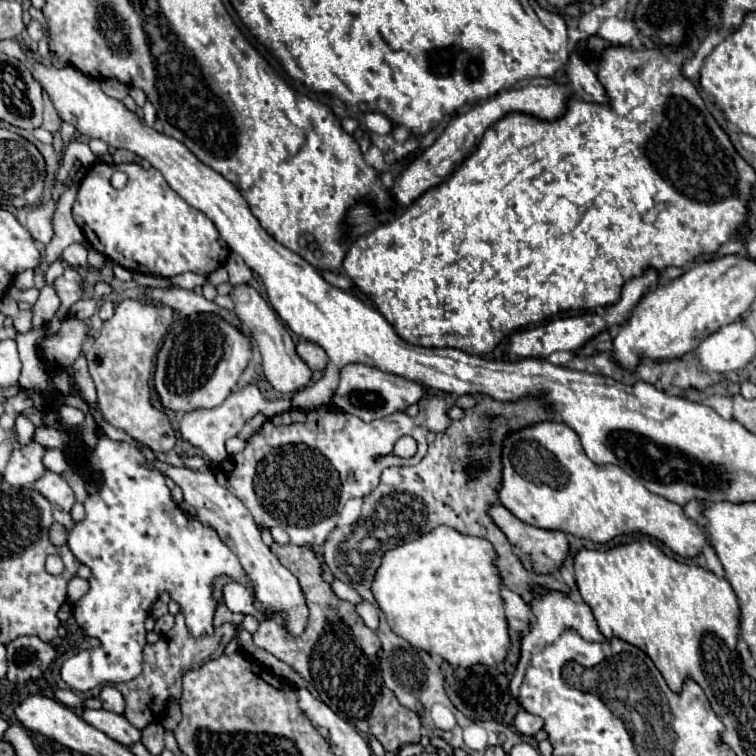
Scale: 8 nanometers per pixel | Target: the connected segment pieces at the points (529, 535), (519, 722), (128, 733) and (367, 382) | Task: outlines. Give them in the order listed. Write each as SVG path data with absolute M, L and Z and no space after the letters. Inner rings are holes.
M501 504L491 508L491 518L493 522L497 522L497 526L501 528L501 532L509 538L515 556L521 560L525 570L531 570L535 574L555 574L555 570L559 570L567 558L567 550L569 550L569 540L565 532L557 532L557 530L541 530L535 526L529 526L525 522L521 522L519 518L515 518L507 508L503 508Z
M521 708L515 716L515 728L525 736L535 736L543 728L543 720Z
M83 708L81 718L91 724L93 728L105 732L109 738L129 746L133 742L141 740L141 732L121 714L113 714L109 710L91 710L91 708Z
M347 364L341 370L341 382L333 394L333 404L343 408L347 414L359 416L365 422L373 422L397 410L407 410L407 406L417 404L425 394L427 394L427 388L421 382L407 380L391 372L383 372L367 364Z

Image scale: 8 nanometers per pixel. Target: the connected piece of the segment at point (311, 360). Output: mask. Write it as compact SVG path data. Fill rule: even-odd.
M301 342L297 346L297 354L307 362L307 366L311 370L325 370L325 366L329 362L325 350L321 350L321 346L311 344L311 342Z

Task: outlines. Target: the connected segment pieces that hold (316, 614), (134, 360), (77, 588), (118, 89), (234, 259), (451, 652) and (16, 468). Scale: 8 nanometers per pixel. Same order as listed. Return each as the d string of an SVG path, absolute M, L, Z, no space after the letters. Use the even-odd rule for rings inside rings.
M273 544L271 552L301 584L305 604L309 608L307 628L301 636L291 636L285 626L285 616L275 614L275 618L261 622L253 642L289 664L317 690L319 698L333 712L351 722L359 732L375 736L387 752L397 754L397 750L405 744L419 744L423 726L419 714L403 708L395 694L383 684L377 656L381 650L377 634L363 624L353 604L339 600L333 594L331 586L321 578L321 562L315 552L309 546L295 544Z
M127 298L119 302L113 318L103 322L101 334L93 340L91 348L85 354L91 378L97 386L99 410L103 418L111 426L127 432L131 438L137 438L141 444L161 454L173 450L177 442L177 432L173 430L165 410L157 410L151 404L149 378L159 342L173 322L173 314L175 312L169 306Z
M75 576L71 582L69 582L69 600L71 602L77 602L83 594L85 594L85 590L89 590L89 582L87 580L83 580L83 578L79 578L79 576Z
M113 78L101 80L101 90L103 90L107 96L115 98L115 100L123 100L123 98L127 96L127 92L129 92L129 88L127 88L125 84L121 84L121 82L113 80Z
M229 256L225 262L225 268L229 272L229 282L235 284L247 284L253 276L253 272L249 270L249 266L243 262L241 256Z
M439 526L413 542L405 542L403 546L385 552L377 578L373 580L373 594L391 630L411 646L437 654L455 668L469 668L475 664L495 666L505 660L511 646L501 584L503 578L497 568L497 552L489 540L459 534L449 526Z
M29 442L25 448L17 448L11 454L11 460L3 472L3 480L11 486L21 486L21 484L33 484L39 480L45 472L43 466L43 452L45 448Z

